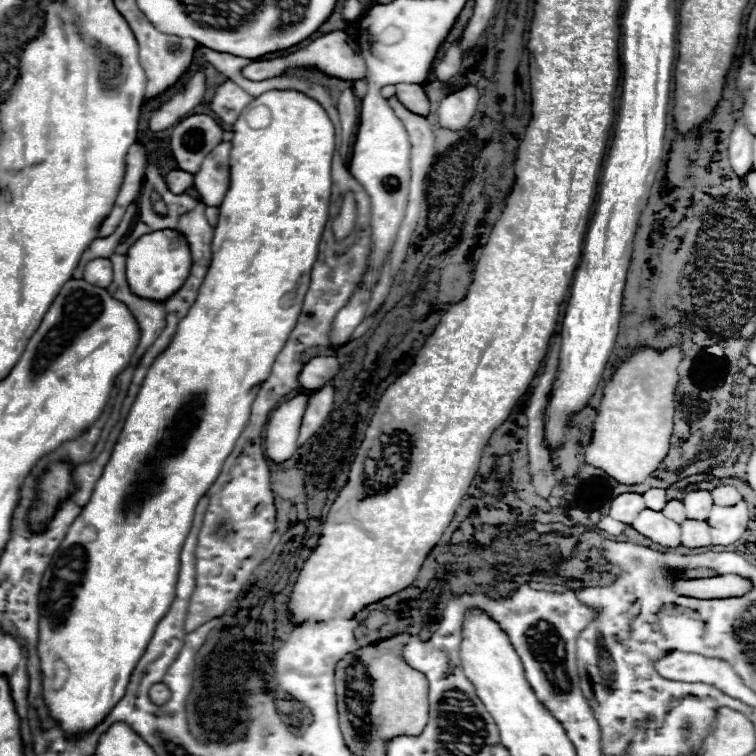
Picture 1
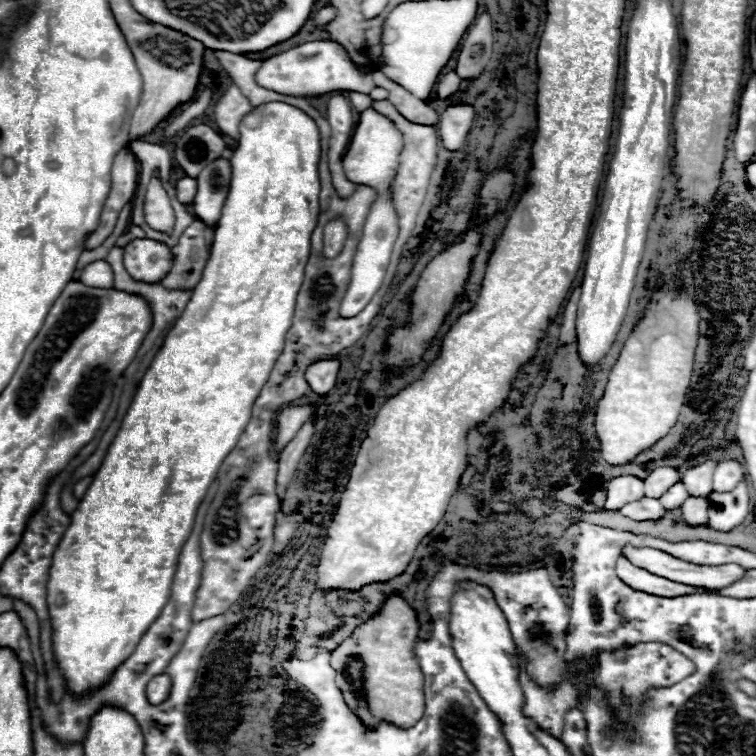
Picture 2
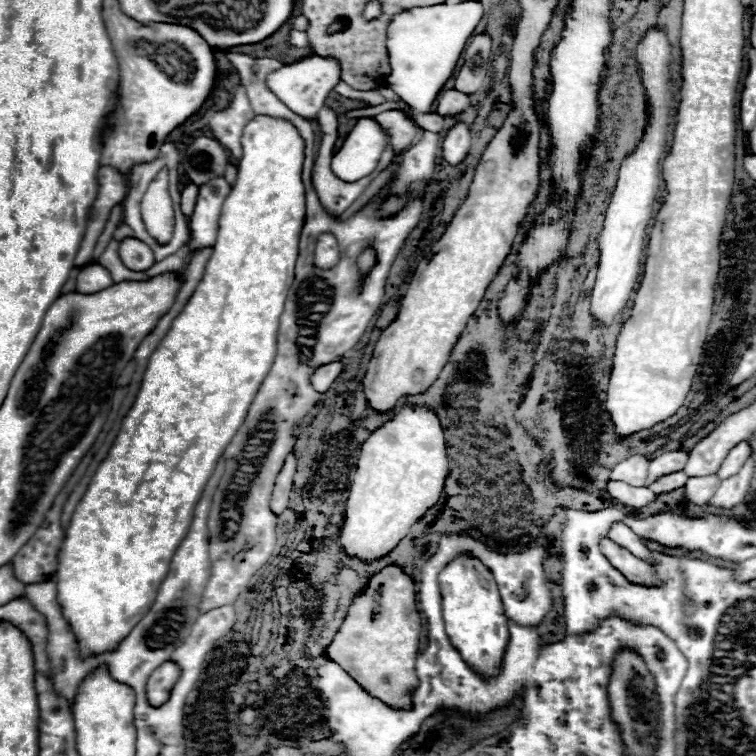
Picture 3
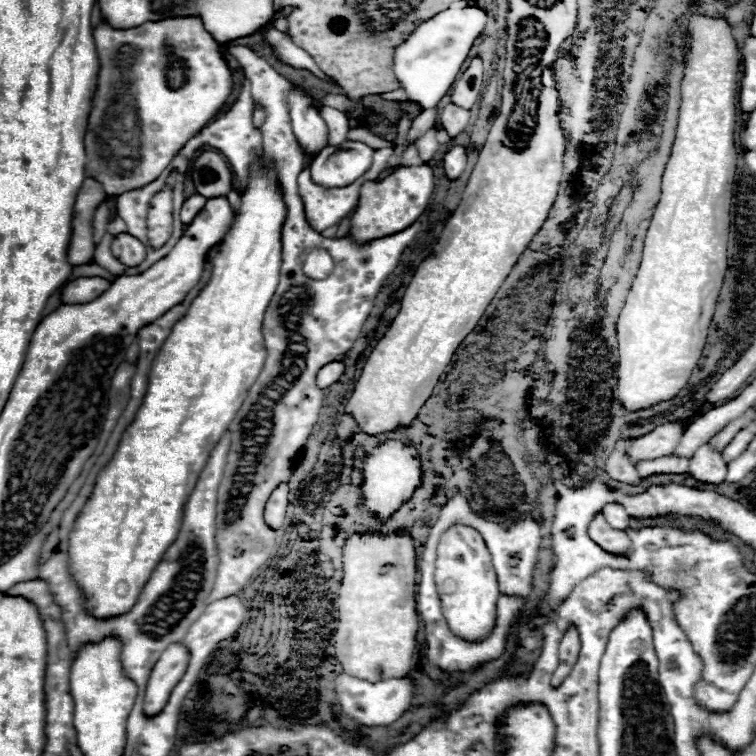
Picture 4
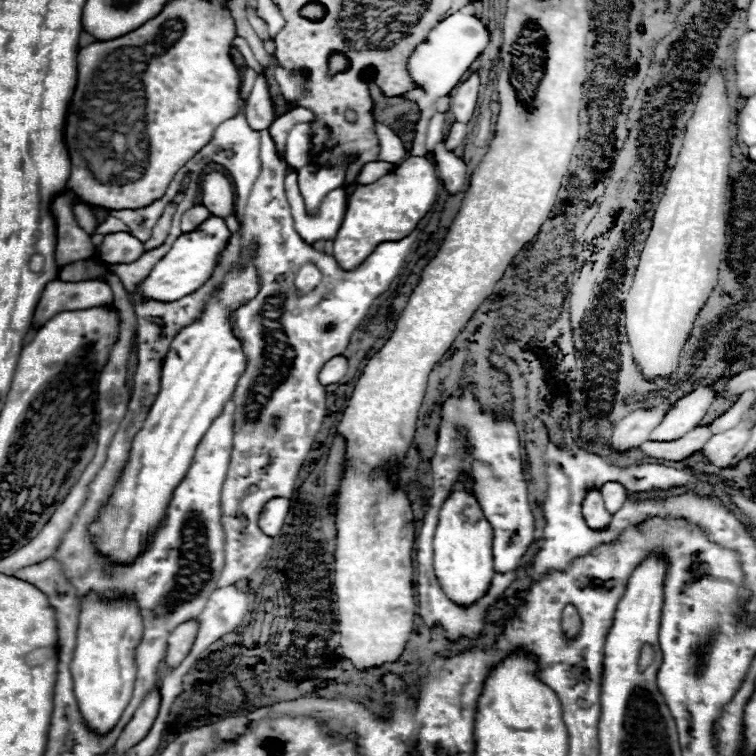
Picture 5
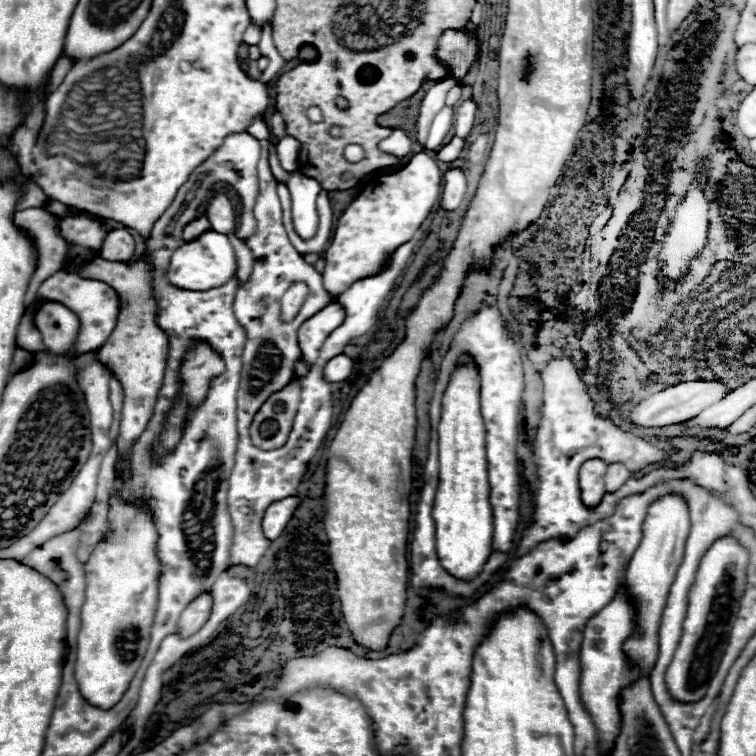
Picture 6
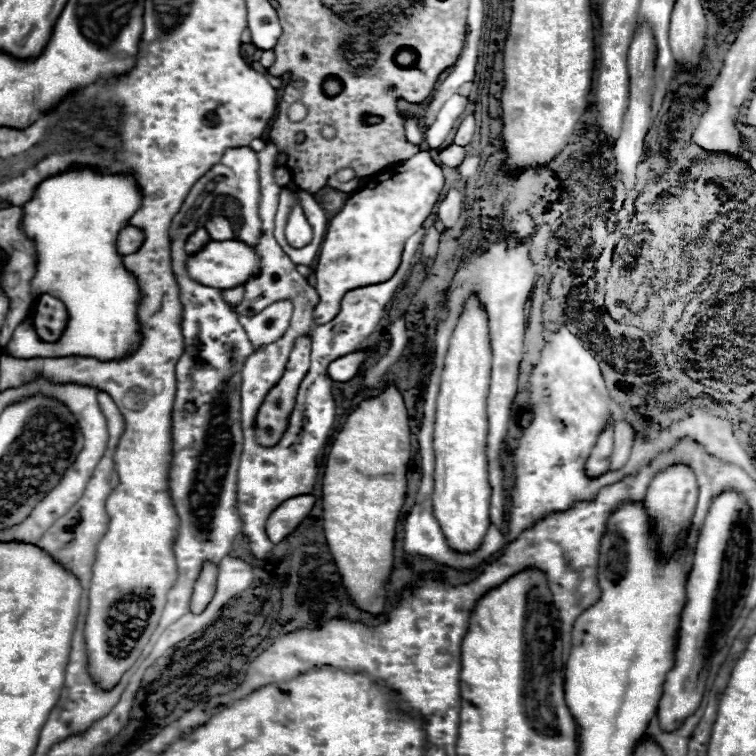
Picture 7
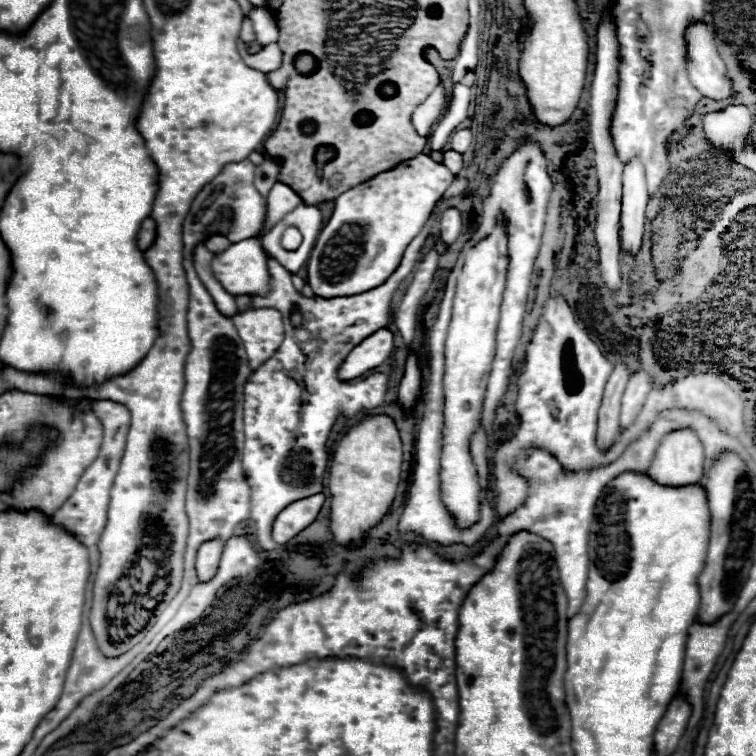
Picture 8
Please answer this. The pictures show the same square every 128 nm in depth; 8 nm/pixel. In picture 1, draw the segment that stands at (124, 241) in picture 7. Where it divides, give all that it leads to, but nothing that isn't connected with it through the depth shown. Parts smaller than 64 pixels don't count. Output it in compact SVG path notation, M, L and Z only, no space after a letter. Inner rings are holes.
M176 230L144 234L130 246L126 254L126 280L132 288L132 294L146 300L156 300L156 302L168 300L184 286L190 268L192 268L192 252L188 240L184 234Z

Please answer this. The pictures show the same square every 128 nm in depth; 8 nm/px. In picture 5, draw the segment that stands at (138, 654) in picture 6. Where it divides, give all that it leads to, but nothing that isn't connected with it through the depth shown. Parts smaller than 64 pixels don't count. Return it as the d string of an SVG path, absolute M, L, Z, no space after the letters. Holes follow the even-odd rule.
M94 596L84 602L70 672L82 720L96 734L108 734L132 698L136 680L134 650L142 638L142 630L144 626L134 604L100 604Z

